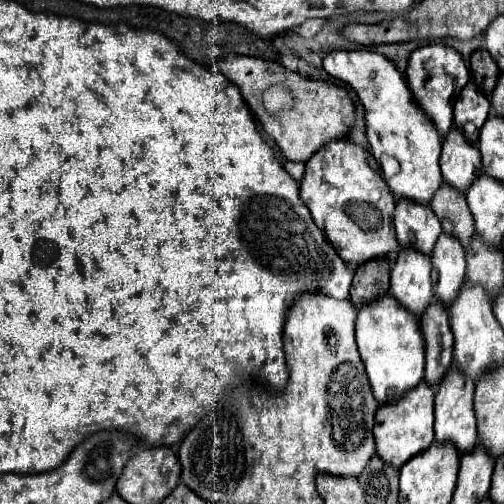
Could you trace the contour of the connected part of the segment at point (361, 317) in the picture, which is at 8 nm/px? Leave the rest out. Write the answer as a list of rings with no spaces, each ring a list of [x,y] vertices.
[[[391,295],[377,299],[359,309],[357,315],[357,347],[363,359],[373,397],[377,405],[395,403],[423,381],[425,371],[425,341],[419,321],[409,315]]]

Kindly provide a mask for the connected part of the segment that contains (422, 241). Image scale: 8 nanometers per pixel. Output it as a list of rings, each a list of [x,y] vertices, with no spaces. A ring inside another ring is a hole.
[[[397,201],[395,207],[395,231],[401,249],[415,247],[423,255],[431,255],[437,237],[443,233],[439,219],[429,205],[413,201]]]

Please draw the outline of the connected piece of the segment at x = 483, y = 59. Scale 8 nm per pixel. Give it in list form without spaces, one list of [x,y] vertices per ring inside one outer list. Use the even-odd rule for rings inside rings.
[[[475,51],[471,55],[471,81],[481,87],[485,95],[489,95],[497,83],[499,69],[487,51]]]

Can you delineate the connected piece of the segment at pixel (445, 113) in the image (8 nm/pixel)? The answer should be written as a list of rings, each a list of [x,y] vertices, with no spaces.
[[[445,45],[421,47],[411,53],[405,75],[415,103],[423,109],[439,135],[447,135],[453,127],[453,103],[457,101],[457,95],[463,91],[463,87],[469,83],[469,71],[463,63],[463,57],[455,49]]]

